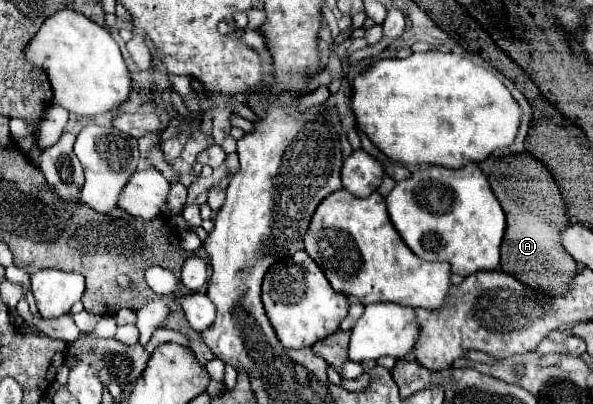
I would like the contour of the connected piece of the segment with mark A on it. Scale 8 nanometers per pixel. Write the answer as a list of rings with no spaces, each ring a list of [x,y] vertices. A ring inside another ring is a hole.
[[[529,152],[509,154],[503,158],[489,156],[479,166],[489,178],[491,188],[507,216],[507,230],[501,244],[501,270],[533,290],[551,296],[567,294],[571,280],[577,274],[577,264],[561,244],[561,232],[569,226],[569,218],[561,190],[551,172]]]

